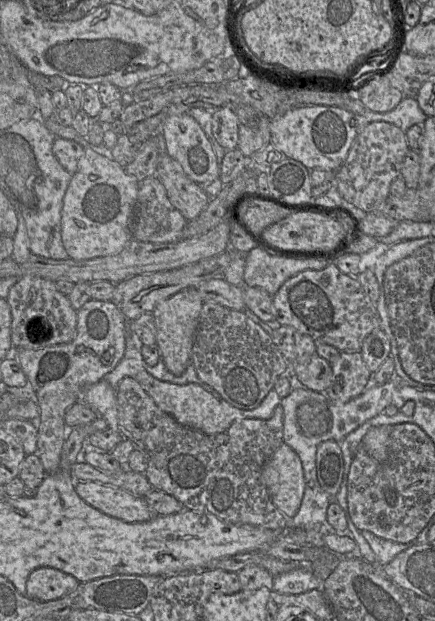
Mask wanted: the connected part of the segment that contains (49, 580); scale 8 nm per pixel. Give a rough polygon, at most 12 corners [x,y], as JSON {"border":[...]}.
{"border":[[58,569],[29,575],[30,599],[48,602],[70,594],[79,583]]}

